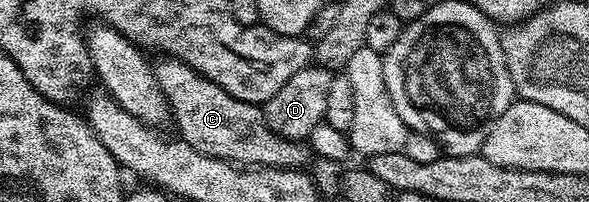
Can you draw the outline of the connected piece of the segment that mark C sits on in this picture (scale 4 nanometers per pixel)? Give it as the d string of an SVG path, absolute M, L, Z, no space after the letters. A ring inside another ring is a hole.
M166 56L161 59L162 63L155 65L154 75L160 84L160 92L166 97L166 103L170 106L173 125L178 125L181 141L186 142L196 152L204 156L219 158L225 162L233 162L242 168L257 168L260 166L275 166L277 170L296 170L305 167L308 150L301 141L285 138L272 130L266 122L266 115L261 105L236 100L220 88L212 80L208 80L203 74L197 74L191 66L180 60Z

